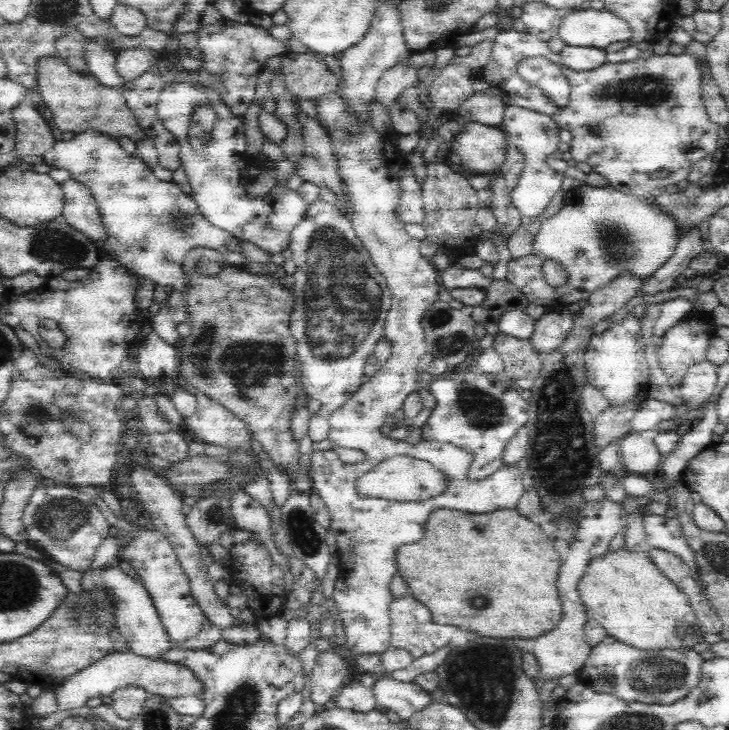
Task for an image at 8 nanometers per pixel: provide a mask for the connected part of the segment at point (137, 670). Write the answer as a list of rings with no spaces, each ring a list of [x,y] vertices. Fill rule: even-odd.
[[[114,652],[108,654],[106,658],[98,660],[96,664],[90,664],[88,668],[72,674],[68,680],[64,680],[58,686],[50,686],[50,690],[54,690],[56,700],[58,700],[58,712],[62,710],[76,710],[86,706],[88,700],[100,700],[102,702],[106,698],[110,698],[116,690],[126,688],[126,686],[138,686],[144,688],[148,692],[148,696],[164,696],[164,698],[180,698],[180,696],[204,696],[204,686],[202,682],[194,676],[194,672],[186,666],[174,664],[174,662],[166,662],[166,660],[150,660],[150,658],[142,658],[136,654],[128,654],[128,652]]]

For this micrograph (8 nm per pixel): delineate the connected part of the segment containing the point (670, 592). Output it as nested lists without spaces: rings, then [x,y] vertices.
[[[626,548],[598,556],[578,588],[588,620],[596,620],[608,636],[638,650],[692,650],[704,642],[702,626],[694,614],[688,596],[674,586],[650,562],[648,552],[630,552]]]

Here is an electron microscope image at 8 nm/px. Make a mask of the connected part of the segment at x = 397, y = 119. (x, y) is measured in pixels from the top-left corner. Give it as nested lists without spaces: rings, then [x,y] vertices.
[[[400,60],[376,84],[376,102],[384,104],[386,110],[390,112],[396,134],[408,136],[408,134],[420,132],[420,122],[418,122],[416,114],[410,108],[396,104],[404,90],[418,86],[418,80],[420,80],[418,70],[414,66],[410,66],[410,60]]]

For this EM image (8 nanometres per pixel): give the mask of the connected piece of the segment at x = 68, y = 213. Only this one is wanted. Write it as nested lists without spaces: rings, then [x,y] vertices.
[[[68,180],[60,184],[60,188],[64,192],[62,216],[66,218],[68,226],[80,232],[82,236],[86,236],[88,240],[94,240],[94,242],[104,240],[106,230],[102,226],[100,208],[96,200],[90,196],[92,192],[76,180]]]

